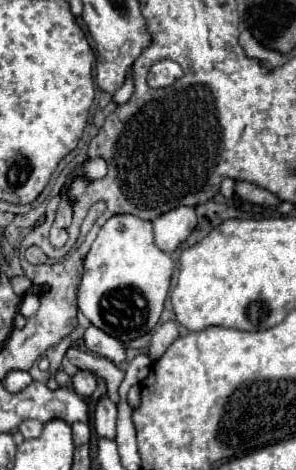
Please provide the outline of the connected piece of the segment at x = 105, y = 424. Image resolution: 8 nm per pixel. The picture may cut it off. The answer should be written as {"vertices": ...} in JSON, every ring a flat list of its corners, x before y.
{"vertices":[[100,397,94,409,94,429,98,437,116,437,116,405,108,397]]}

